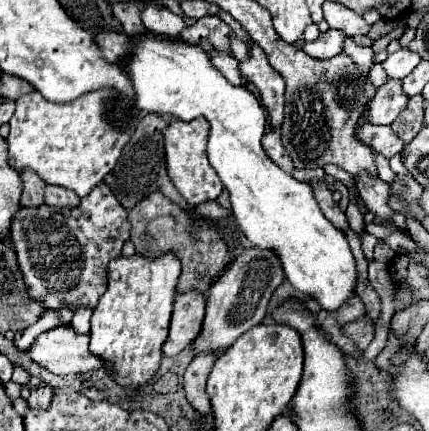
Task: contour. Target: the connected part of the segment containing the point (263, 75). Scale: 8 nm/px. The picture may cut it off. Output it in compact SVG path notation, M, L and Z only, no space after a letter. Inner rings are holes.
M254 44L250 48L250 56L246 60L242 60L240 72L250 80L250 84L254 88L258 88L262 104L266 106L266 110L270 114L272 128L280 128L282 118L284 118L284 112L282 112L284 80L282 80L282 76L278 76L278 72L274 72L274 68L270 66L266 54L262 52L262 48L258 48L258 44Z

